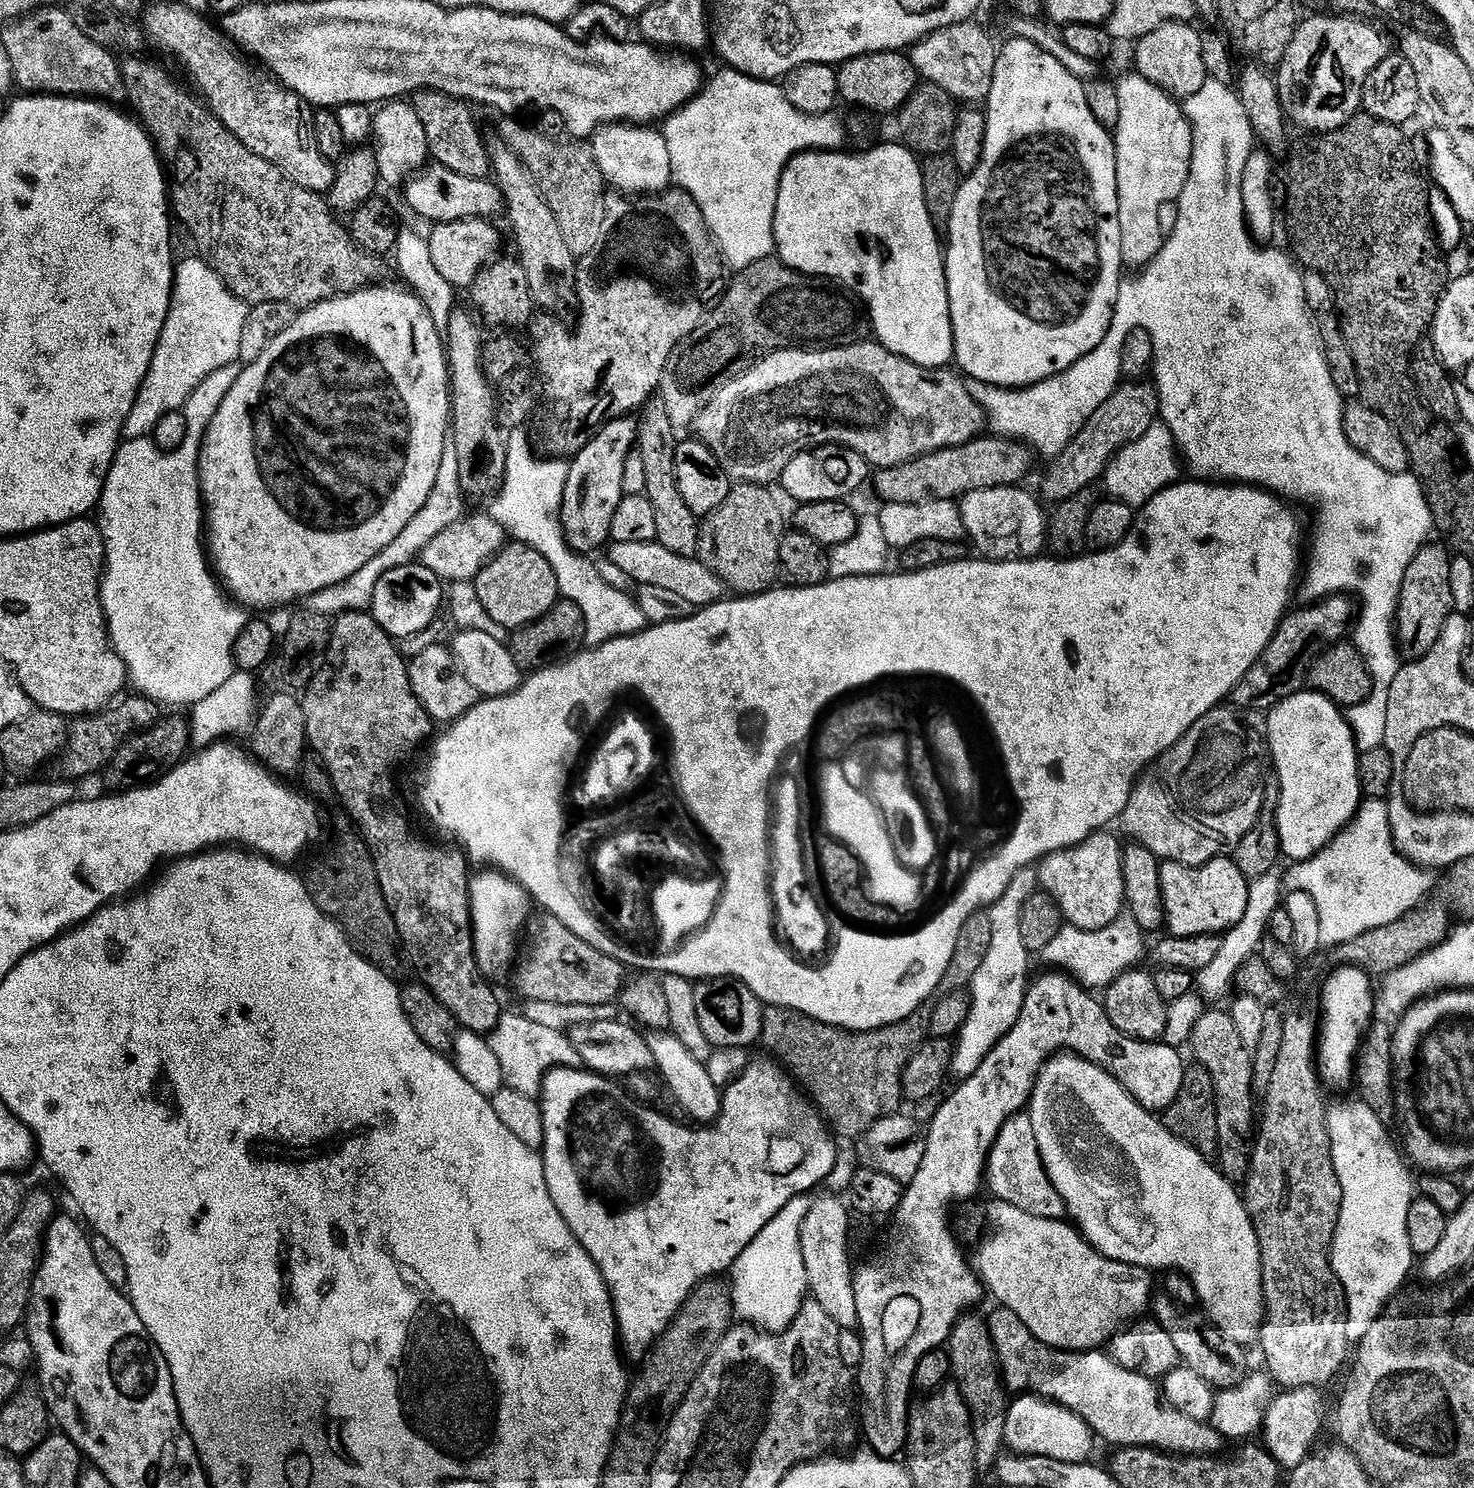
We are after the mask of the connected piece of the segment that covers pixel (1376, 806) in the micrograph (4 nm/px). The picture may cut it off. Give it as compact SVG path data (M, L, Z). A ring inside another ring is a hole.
M1368 798L1361 803L1352 823L1339 832L1332 841L1316 852L1308 860L1293 863L1290 868L1290 880L1294 882L1295 891L1310 894L1314 906L1318 908L1318 930L1321 945L1335 946L1344 944L1358 934L1366 934L1375 928L1388 928L1394 922L1413 910L1419 909L1424 895L1432 888L1432 880L1425 869L1412 864L1396 852L1388 828L1386 804L1380 798Z

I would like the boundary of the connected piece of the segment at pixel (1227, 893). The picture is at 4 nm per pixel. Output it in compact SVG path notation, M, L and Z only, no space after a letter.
M1217 854L1204 864L1189 866L1164 862L1159 865L1160 902L1164 909L1164 924L1173 936L1220 934L1243 918L1247 908L1249 877L1235 859Z

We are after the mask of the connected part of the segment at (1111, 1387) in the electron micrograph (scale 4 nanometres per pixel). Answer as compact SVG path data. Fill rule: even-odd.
M1100 1350L1072 1353L1072 1364L1068 1364L1064 1380L1060 1380L1060 1392L1056 1392L1055 1403L1062 1404L1074 1414L1081 1416L1099 1439L1101 1436L1106 1443L1117 1444L1120 1448L1126 1448L1125 1450L1159 1448L1173 1454L1200 1454L1205 1450L1215 1449L1212 1447L1220 1440L1210 1423L1186 1418L1182 1410L1170 1406L1155 1379L1148 1379L1141 1372L1124 1369L1110 1355Z

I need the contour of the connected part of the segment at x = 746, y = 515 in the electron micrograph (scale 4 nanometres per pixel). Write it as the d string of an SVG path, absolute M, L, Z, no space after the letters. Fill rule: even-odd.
M740 484L731 489L728 494L724 497L723 500L717 506L707 513L699 521L698 524L698 535L695 537L696 544L696 553L695 555L698 557L701 564L705 564L711 572L716 573L717 576L720 577L721 581L725 585L728 584L732 588L737 588L737 593L740 594L759 594L762 592L769 591L770 586L775 585L778 580L778 569L777 569L777 546L778 546L778 531L776 532L776 527L780 524L780 512L776 509L776 500L771 496L770 493L767 492L764 488L759 488L756 484Z

